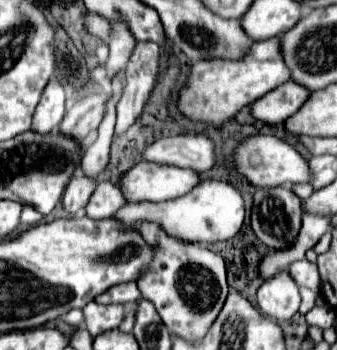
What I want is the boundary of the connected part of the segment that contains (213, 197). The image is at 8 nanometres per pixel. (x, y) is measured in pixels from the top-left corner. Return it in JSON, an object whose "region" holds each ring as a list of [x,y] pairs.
{"region":[[[203,180],[199,186],[195,186],[187,196],[167,200],[163,204],[151,204],[151,202],[139,202],[139,204],[127,204],[123,212],[117,216],[123,224],[127,226],[137,226],[139,220],[155,220],[157,224],[163,224],[171,236],[179,236],[181,240],[191,240],[191,242],[201,242],[201,244],[211,244],[211,242],[221,242],[233,238],[245,218],[245,204],[241,192],[231,186],[225,180]]]}

